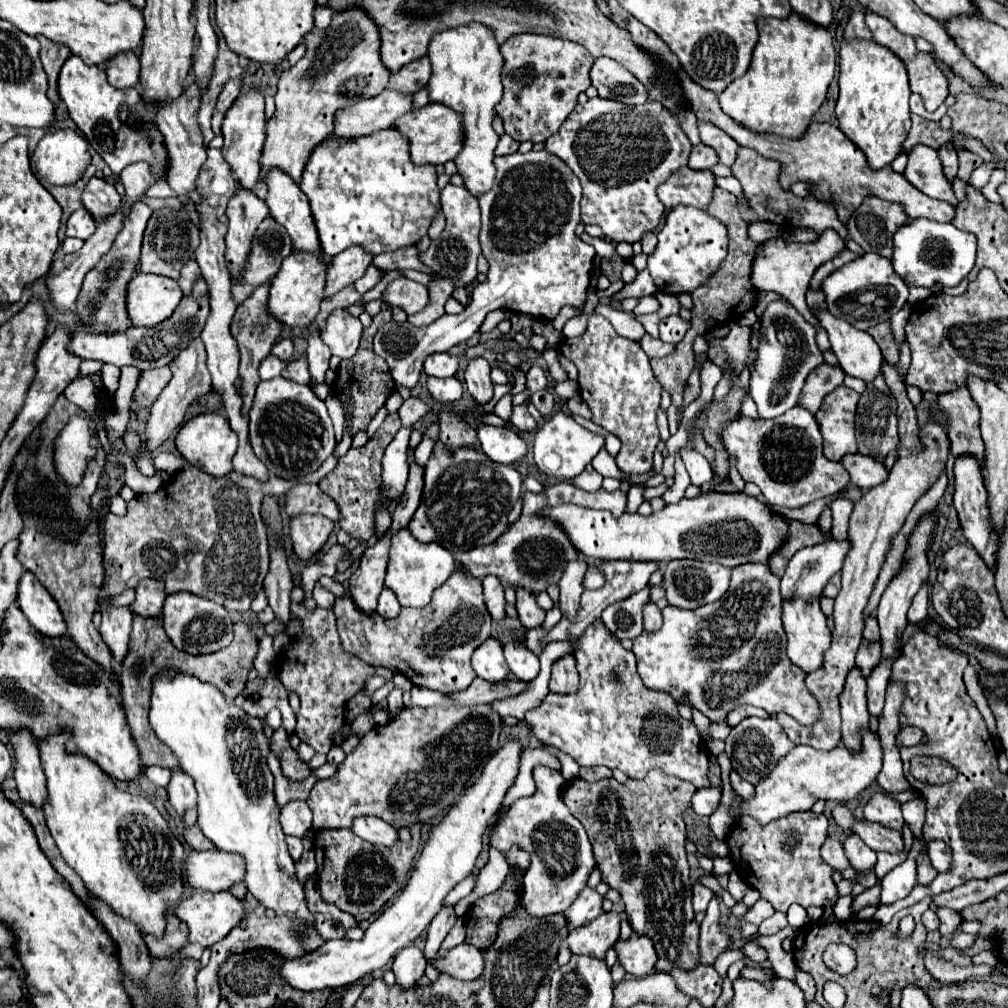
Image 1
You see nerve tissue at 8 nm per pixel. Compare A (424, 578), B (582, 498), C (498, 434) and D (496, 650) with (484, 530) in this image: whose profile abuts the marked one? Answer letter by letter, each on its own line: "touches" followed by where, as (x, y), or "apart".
A: touches (429, 542)
B: touches (479, 546)
C: touches (493, 460)
D: apart

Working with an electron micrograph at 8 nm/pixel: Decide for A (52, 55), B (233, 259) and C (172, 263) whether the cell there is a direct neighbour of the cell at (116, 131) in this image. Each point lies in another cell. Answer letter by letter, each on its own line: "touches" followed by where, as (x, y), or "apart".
A: touches (57, 81)
B: apart
C: apart

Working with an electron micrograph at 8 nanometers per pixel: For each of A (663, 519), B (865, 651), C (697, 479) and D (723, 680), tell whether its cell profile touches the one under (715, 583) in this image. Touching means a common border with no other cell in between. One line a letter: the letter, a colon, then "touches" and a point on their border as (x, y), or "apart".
A: touches (699, 560)
B: apart
C: apart
D: touches (703, 604)

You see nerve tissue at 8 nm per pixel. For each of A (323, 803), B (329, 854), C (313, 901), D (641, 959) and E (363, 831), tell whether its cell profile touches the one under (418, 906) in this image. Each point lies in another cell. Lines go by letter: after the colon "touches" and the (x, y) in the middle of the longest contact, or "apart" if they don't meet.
A: touches (455, 802)
B: touches (405, 881)
C: touches (336, 938)
D: apart
E: apart

